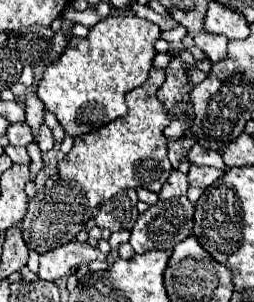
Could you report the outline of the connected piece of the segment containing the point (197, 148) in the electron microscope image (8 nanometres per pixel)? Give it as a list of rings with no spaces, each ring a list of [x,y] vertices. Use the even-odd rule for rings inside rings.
[[[193,145],[191,151],[189,151],[189,161],[195,163],[195,165],[211,165],[211,167],[217,167],[217,169],[225,169],[225,163],[223,163],[223,157],[219,151],[211,151],[211,149],[205,149],[201,145]]]

